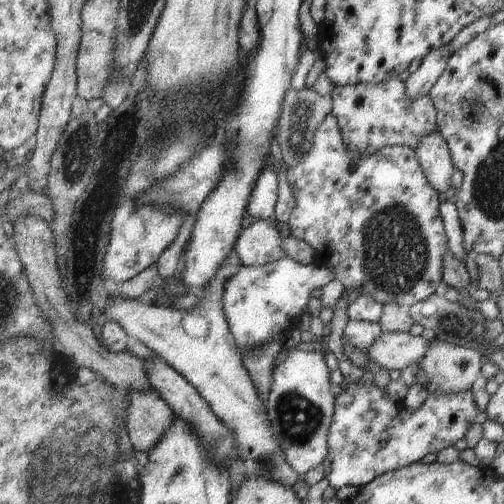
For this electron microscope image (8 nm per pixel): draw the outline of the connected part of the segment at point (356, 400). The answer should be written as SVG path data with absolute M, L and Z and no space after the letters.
M339 382L344 387L343 391L335 397L333 402L333 412L331 414L331 424L325 436L327 454L323 458L324 478L328 485L336 491L343 486L353 486L359 488L363 484L371 482L373 478L383 474L383 472L397 470L420 461L425 454L435 454L453 444L465 436L469 426L474 423L477 416L477 408L471 396L471 390L455 392L455 394L428 394L425 402L417 410L407 410L404 405L393 402L387 396L385 387L379 388L373 383L347 383Z

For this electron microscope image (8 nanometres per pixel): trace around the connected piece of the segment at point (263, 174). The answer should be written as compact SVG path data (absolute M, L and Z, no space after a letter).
M267 166L261 168L255 186L251 188L251 200L247 204L247 215L256 219L271 219L277 196L276 171Z

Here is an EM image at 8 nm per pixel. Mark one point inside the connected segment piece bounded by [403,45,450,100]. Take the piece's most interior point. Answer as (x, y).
(418, 83)

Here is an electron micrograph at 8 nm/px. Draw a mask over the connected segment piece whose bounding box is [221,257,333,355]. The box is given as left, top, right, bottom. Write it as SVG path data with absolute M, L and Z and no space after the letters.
M287 257L263 266L239 264L233 276L223 284L221 308L240 354L255 350L259 344L267 344L275 338L283 340L285 330L296 330L295 325L311 290L322 287L329 280L333 280L331 266L302 265Z

